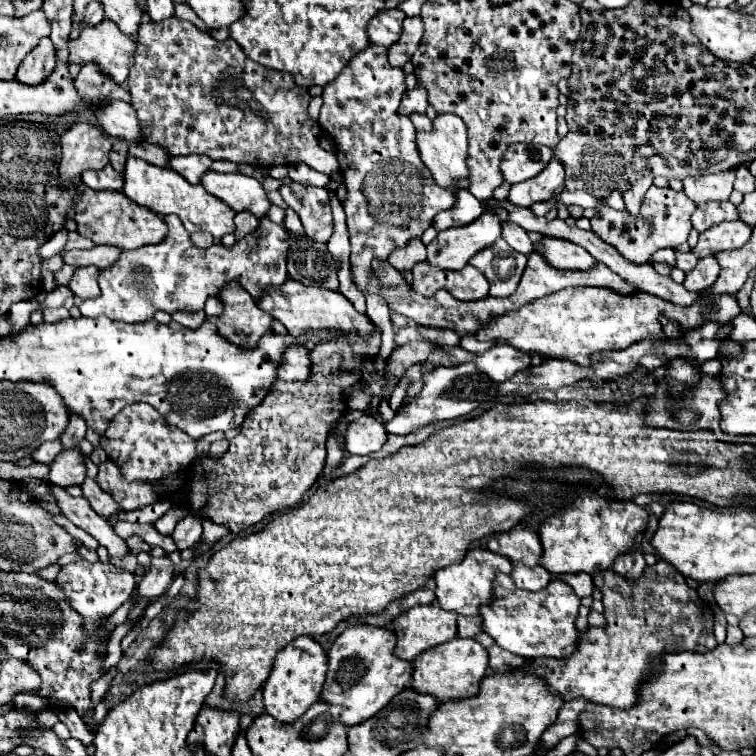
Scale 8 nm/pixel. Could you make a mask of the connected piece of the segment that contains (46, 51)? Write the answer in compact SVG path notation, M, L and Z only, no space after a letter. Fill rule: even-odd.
M50 38L40 40L40 44L22 60L16 78L22 84L42 84L50 74L52 68L56 66L56 56L54 56L54 46L50 42Z

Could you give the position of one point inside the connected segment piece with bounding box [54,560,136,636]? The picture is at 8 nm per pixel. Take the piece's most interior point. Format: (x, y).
(96, 590)

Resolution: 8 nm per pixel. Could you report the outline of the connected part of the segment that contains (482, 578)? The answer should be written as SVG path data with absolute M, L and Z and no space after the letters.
M470 548L460 564L434 572L436 600L438 600L440 608L462 614L462 616L478 616L480 606L488 604L492 598L492 582L494 582L496 571L510 574L512 564L504 556L494 554L486 548Z

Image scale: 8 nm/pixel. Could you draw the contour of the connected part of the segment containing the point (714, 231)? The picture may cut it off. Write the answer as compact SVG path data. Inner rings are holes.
M742 220L716 224L700 234L700 240L692 252L698 258L704 258L710 254L718 254L722 250L742 248L750 240L750 234L752 234L752 226L744 224Z

